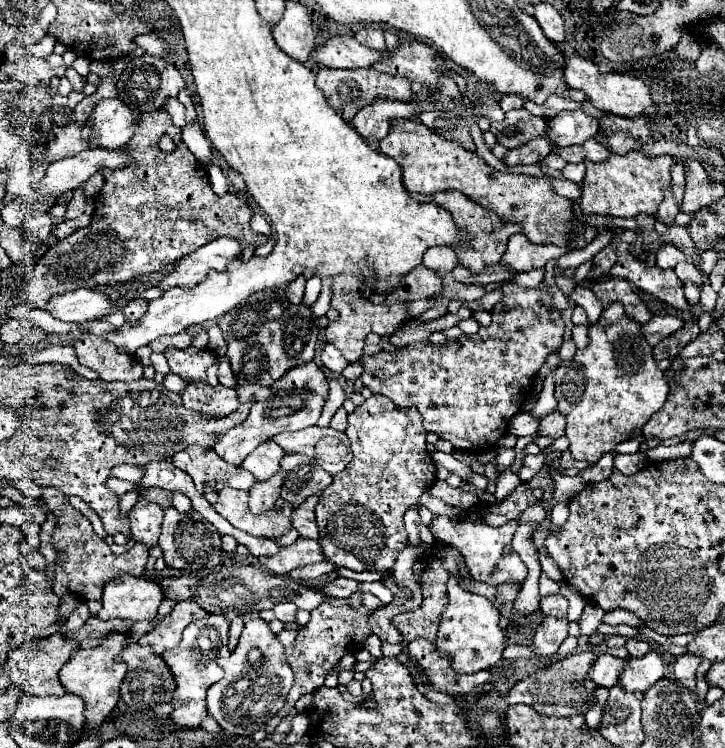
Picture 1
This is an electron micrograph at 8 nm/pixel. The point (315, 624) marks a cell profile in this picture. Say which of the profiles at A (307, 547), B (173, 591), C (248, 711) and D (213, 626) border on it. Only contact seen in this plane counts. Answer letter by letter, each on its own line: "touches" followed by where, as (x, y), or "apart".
A: apart
B: touches (320, 603)
C: touches (292, 672)
D: apart

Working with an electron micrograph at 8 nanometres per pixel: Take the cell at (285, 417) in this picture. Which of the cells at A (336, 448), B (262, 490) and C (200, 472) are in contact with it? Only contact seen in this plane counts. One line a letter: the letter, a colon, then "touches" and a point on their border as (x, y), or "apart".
A: touches (293, 430)
B: apart
C: touches (225, 460)

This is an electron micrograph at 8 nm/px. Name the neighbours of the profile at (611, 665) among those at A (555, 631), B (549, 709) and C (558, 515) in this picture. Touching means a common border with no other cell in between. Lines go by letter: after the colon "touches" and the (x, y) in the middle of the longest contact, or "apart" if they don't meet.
A: apart
B: touches (590, 669)
C: apart

